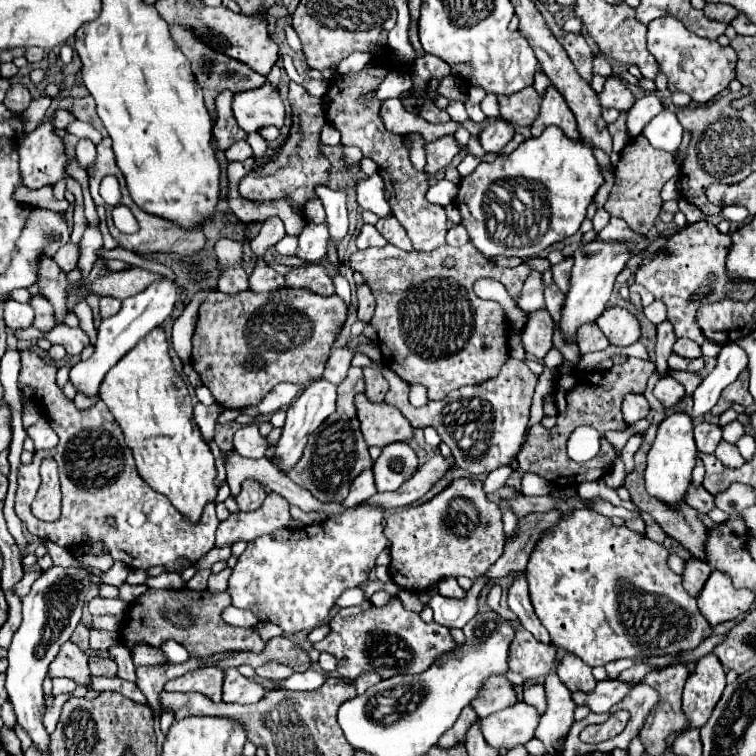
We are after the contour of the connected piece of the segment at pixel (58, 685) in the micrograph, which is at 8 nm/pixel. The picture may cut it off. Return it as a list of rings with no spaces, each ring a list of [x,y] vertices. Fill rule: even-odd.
[[[55,678],[53,680],[53,688],[51,688],[51,696],[59,696],[59,694],[65,694],[65,692],[71,692],[75,690],[77,684],[73,680],[63,680],[63,678]]]

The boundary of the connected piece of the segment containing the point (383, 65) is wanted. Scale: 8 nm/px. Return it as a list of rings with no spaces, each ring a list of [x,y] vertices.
[[[373,58],[361,72],[333,78],[329,92],[323,96],[323,108],[325,108],[327,122],[341,132],[341,142],[345,146],[359,146],[363,156],[371,158],[377,164],[377,168],[379,168],[377,172],[385,180],[387,192],[391,196],[389,202],[391,202],[393,214],[399,220],[399,224],[407,230],[407,236],[409,236],[413,248],[419,252],[431,252],[431,250],[439,248],[441,244],[445,244],[447,216],[445,216],[443,208],[427,202],[427,198],[425,198],[425,194],[429,190],[429,174],[413,168],[407,146],[403,144],[403,136],[393,134],[385,128],[383,120],[379,116],[381,100],[371,100],[371,102],[363,100],[369,92],[377,90],[377,86],[383,82],[383,78],[387,74],[389,74],[387,62]]]

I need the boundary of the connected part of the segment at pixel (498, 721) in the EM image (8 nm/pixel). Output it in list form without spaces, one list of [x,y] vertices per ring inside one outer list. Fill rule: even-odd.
[[[517,702],[507,710],[495,712],[481,720],[481,734],[485,742],[493,748],[515,748],[533,738],[535,728],[539,724],[539,716],[535,716],[535,708]]]

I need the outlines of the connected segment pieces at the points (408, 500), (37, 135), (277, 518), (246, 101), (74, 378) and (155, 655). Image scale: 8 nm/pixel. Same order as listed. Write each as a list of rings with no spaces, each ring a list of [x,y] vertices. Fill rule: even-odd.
[[[437,454],[431,460],[427,460],[423,466],[419,466],[415,476],[411,480],[407,480],[407,484],[403,484],[403,488],[399,488],[395,492],[377,492],[373,496],[373,500],[369,500],[367,504],[379,504],[387,512],[415,504],[433,488],[433,484],[437,480],[443,478],[447,468],[449,468],[449,460],[445,460],[443,456]]]
[[[51,122],[17,138],[21,178],[29,190],[53,186],[65,172],[65,146]]]
[[[269,494],[259,510],[255,512],[239,512],[231,514],[227,520],[223,520],[217,528],[217,544],[225,546],[233,544],[237,540],[253,540],[257,536],[269,534],[273,530],[289,528],[291,514],[289,504],[279,494]]]
[[[265,84],[257,90],[233,94],[233,114],[241,130],[255,132],[259,126],[267,124],[281,128],[285,118],[285,106],[280,92],[273,90],[271,84]]]
[[[167,278],[167,280],[163,280],[163,284],[155,284],[155,288],[147,288],[147,292],[141,292],[139,296],[131,296],[131,298],[123,300],[121,310],[115,316],[101,322],[101,326],[97,330],[97,344],[95,344],[93,356],[89,360],[77,362],[71,368],[69,378],[75,384],[75,388],[87,396],[97,396],[101,380],[123,358],[123,350],[131,350],[143,336],[147,336],[147,332],[161,326],[171,316],[177,298],[179,298],[177,284]]]
[[[135,648],[133,664],[135,666],[163,666],[167,664],[167,658],[157,648]]]

